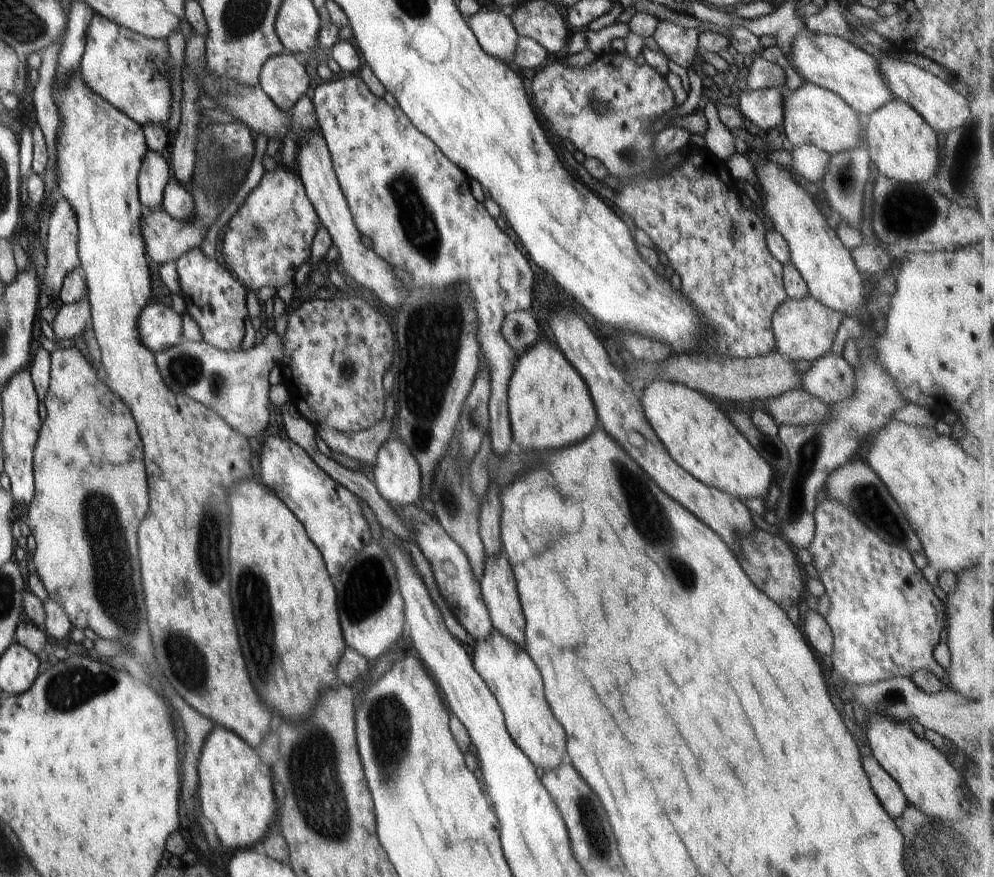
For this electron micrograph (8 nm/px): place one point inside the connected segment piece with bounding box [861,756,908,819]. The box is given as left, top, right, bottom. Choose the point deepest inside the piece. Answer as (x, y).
(889, 794)

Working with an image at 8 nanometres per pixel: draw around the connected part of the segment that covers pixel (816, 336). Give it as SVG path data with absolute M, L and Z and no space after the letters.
M812 297L802 300L787 299L774 310L772 316L776 350L782 354L784 360L814 362L832 351L832 345L843 320L842 314L830 310Z

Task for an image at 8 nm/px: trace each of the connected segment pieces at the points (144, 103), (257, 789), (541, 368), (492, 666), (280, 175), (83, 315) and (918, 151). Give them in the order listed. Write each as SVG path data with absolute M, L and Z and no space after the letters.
M95 14L90 20L85 50L79 67L80 80L139 126L164 124L169 120L173 97L171 78L164 72L170 64L167 40L145 38Z
M214 724L213 730L206 736L206 740L204 740L204 746L202 746L202 751L198 758L198 766L196 766L196 770L198 770L198 804L200 805L200 810L204 817L214 824L218 840L220 840L222 844L230 846L230 848L251 849L256 843L263 841L266 832L268 832L268 828L270 828L270 824L273 824L277 819L277 800L274 800L276 796L274 795L273 790L272 772L270 767L260 760L258 753L254 749L256 750L257 748L250 747L239 735L232 732L232 730L225 728L222 725Z
M537 341L519 354L507 391L512 438L522 450L558 450L582 441L599 426L590 388L558 348Z
M495 629L488 638L475 640L469 651L474 669L494 694L502 710L505 726L512 741L526 754L535 768L540 767L545 772L558 768L566 754L566 734L550 712L550 706L544 698L540 672L530 656L523 648L498 634Z
M277 166L272 172L265 171L260 184L248 194L228 224L229 231L224 234L222 242L224 266L249 290L261 290L266 286L280 289L286 284L292 284L298 268L310 259L312 242L320 224L320 218L305 194L302 180L294 174L292 168Z
M88 286L84 290L84 298L74 304L63 305L52 322L54 338L60 343L70 343L74 336L82 335L85 326L91 322L90 302L88 302Z
M899 99L868 114L864 121L865 148L881 175L896 182L928 182L939 170L938 138L934 130L908 104Z

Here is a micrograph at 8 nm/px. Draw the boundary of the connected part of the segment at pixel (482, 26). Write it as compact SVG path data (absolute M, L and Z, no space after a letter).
M481 7L471 17L465 18L480 47L493 58L514 61L518 34L511 20L497 9Z

